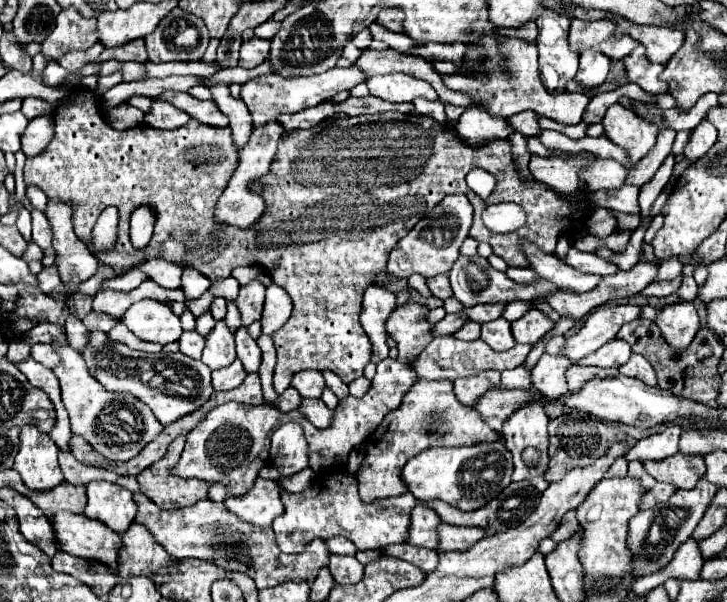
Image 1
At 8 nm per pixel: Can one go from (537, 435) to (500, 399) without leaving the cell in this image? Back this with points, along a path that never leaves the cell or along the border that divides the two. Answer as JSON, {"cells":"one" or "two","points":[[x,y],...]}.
{"cells":"two","points":[[502,428],[503,421],[506,421],[507,417],[510,417],[511,413],[515,412],[515,409],[519,409],[519,407],[526,405],[530,401]]}

